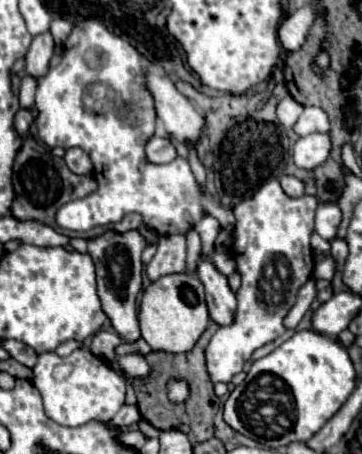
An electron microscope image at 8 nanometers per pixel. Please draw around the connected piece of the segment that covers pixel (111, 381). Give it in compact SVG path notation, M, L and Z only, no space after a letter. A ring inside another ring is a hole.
M77 348L67 358L61 358L55 352L39 354L37 366L33 368L33 384L43 398L45 414L61 426L81 426L91 420L109 420L117 414L119 406L125 404L125 380L107 360L91 354L87 348ZM61 362L71 362L75 366L71 376L63 382L53 378L53 368Z

